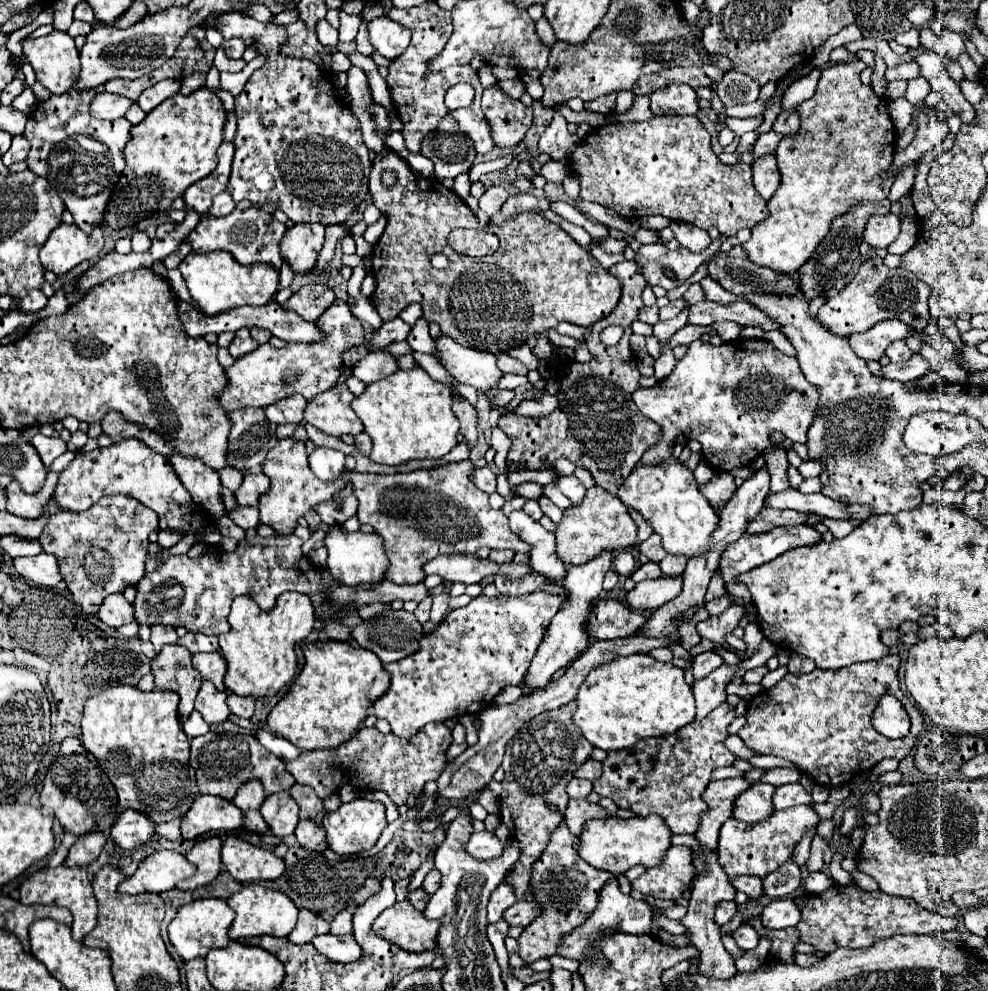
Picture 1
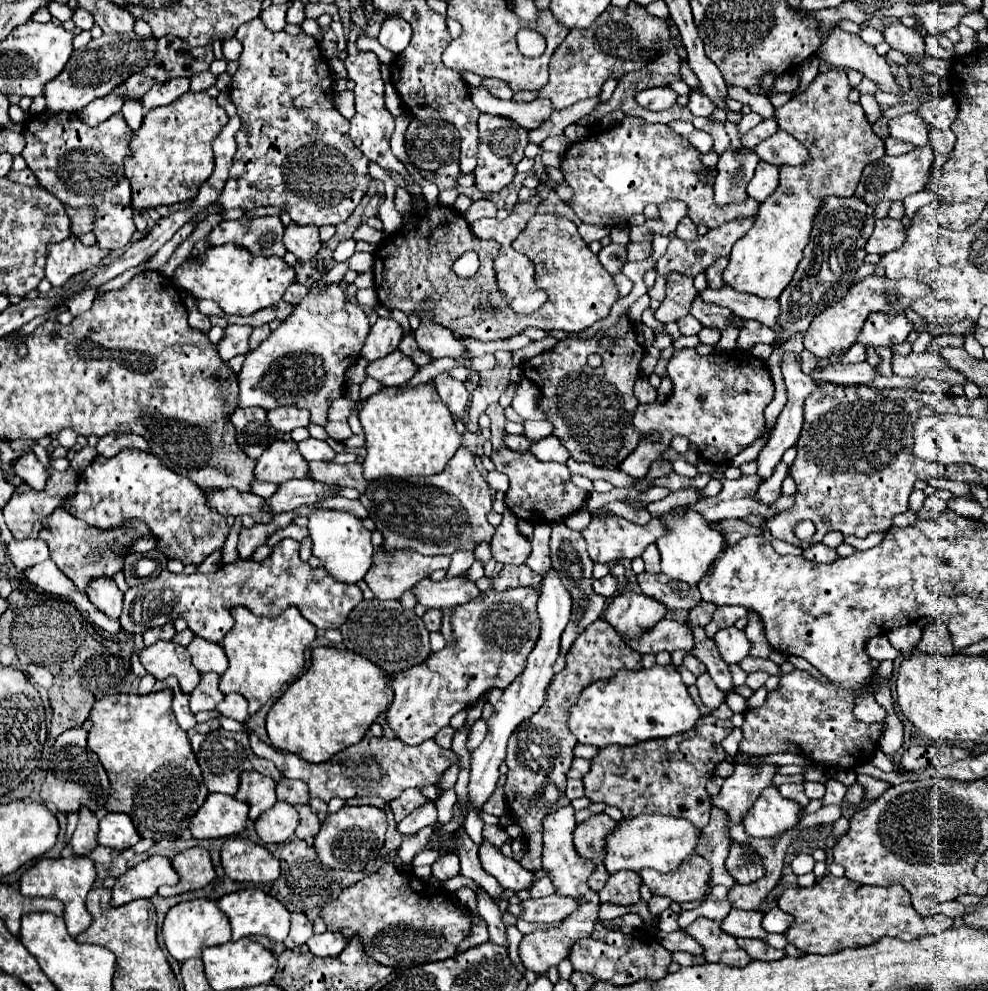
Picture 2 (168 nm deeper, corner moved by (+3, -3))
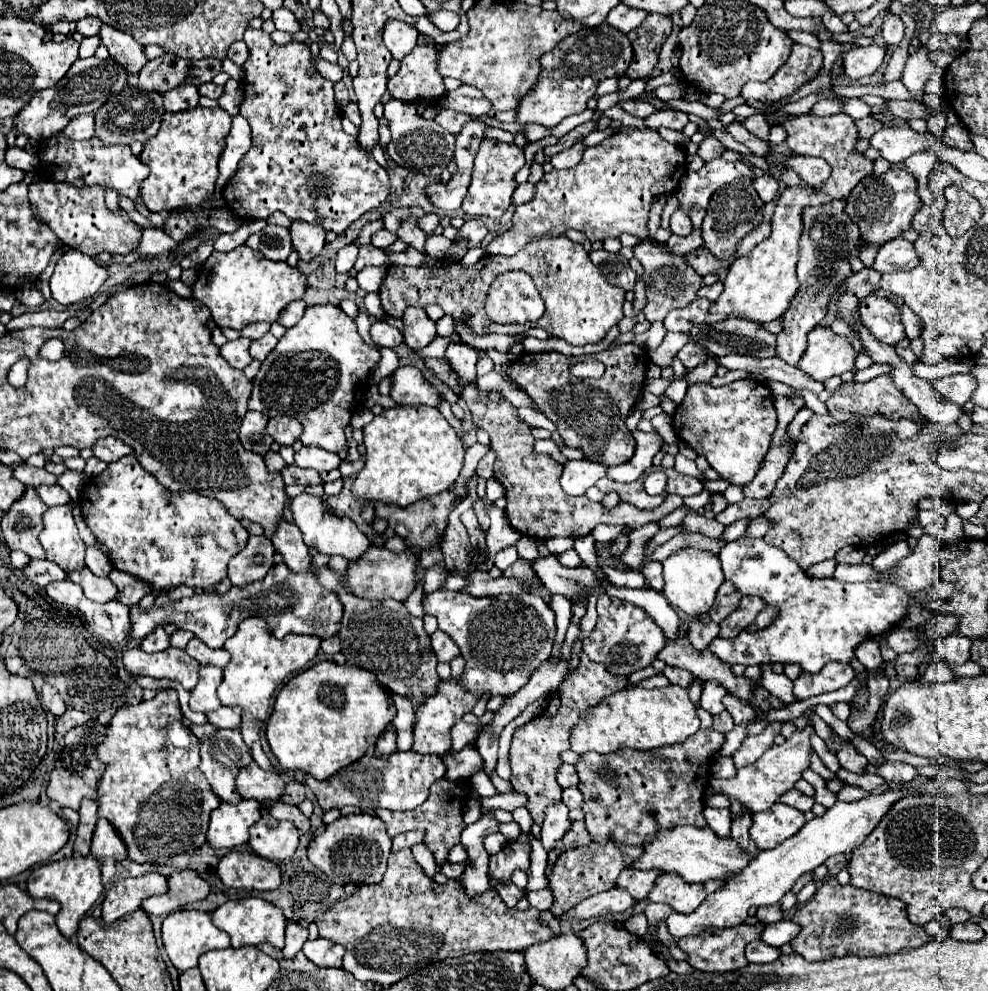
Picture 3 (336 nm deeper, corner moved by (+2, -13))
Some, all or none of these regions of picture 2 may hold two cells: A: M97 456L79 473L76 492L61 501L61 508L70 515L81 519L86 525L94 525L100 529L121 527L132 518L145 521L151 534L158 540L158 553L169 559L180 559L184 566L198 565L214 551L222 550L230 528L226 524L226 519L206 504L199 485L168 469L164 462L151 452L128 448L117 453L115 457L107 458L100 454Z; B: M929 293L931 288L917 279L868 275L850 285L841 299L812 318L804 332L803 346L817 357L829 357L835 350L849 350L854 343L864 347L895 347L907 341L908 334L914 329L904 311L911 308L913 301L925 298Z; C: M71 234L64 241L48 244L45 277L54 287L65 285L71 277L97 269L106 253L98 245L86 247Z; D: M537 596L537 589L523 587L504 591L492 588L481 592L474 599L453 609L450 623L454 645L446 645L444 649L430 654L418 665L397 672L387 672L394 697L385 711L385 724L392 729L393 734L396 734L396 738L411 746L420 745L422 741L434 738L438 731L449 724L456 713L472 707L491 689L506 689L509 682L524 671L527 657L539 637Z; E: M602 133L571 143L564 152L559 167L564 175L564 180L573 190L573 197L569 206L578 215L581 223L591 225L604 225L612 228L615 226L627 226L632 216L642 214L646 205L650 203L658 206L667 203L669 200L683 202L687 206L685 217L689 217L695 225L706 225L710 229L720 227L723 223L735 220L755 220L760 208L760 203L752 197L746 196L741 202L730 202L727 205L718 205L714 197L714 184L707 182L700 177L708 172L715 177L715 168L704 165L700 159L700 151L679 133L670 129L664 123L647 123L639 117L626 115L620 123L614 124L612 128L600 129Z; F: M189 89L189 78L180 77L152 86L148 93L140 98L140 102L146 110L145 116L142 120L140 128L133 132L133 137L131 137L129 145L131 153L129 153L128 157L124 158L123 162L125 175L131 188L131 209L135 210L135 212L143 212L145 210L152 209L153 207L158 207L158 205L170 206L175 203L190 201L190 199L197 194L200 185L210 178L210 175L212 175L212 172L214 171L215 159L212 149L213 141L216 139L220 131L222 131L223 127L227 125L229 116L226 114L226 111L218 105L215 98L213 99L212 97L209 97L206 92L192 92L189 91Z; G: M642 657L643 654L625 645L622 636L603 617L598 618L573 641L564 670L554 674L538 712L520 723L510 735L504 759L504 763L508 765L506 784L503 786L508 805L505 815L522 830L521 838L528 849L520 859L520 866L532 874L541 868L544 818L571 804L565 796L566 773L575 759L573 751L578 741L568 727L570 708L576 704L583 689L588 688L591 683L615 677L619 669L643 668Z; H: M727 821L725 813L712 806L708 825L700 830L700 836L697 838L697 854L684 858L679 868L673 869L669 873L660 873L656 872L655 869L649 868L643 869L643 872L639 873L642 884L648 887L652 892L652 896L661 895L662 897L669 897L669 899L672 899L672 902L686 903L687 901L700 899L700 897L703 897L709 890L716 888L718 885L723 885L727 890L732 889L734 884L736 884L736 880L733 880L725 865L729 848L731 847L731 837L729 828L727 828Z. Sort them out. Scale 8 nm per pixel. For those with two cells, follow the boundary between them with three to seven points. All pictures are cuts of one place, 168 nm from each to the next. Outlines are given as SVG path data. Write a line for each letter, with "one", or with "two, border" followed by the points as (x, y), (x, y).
A: one
B: two, border (903, 314), (873, 312), (863, 323), (855, 342)
C: one
D: one
E: one
F: two, border (188, 90), (170, 104), (150, 108), (146, 111)
G: one
H: two, border (697, 854), (708, 864), (709, 869), (706, 883), (709, 889)

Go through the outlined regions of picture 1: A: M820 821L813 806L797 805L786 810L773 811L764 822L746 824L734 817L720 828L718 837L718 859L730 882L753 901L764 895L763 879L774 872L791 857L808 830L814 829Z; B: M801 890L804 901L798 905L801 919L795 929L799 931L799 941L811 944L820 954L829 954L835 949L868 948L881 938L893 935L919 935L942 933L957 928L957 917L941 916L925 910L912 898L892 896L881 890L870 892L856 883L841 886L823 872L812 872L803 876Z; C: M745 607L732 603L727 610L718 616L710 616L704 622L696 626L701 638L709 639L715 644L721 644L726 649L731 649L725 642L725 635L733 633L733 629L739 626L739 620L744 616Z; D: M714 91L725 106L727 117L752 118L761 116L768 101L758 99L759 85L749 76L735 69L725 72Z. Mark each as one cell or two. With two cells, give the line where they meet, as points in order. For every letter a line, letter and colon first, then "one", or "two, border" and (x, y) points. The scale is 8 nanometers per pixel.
A: two, border (762, 879), (749, 873), (741, 873), (732, 883)
B: two, border (834, 883), (819, 893), (805, 893)
C: one
D: two, border (757, 99), (749, 103), (725, 107)

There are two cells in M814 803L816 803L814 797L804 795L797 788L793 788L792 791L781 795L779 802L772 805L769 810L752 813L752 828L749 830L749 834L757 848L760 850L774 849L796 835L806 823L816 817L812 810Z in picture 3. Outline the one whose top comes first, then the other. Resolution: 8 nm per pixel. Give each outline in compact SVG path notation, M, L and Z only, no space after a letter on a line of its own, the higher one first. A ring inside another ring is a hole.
M793 788L792 791L787 791L787 793L781 795L779 802L784 803L784 805L795 807L795 809L802 812L812 810L813 804L816 803L814 797L804 795L797 788Z
M778 802L767 811L752 813L749 834L758 849L774 849L796 835L814 817L813 810L802 812Z

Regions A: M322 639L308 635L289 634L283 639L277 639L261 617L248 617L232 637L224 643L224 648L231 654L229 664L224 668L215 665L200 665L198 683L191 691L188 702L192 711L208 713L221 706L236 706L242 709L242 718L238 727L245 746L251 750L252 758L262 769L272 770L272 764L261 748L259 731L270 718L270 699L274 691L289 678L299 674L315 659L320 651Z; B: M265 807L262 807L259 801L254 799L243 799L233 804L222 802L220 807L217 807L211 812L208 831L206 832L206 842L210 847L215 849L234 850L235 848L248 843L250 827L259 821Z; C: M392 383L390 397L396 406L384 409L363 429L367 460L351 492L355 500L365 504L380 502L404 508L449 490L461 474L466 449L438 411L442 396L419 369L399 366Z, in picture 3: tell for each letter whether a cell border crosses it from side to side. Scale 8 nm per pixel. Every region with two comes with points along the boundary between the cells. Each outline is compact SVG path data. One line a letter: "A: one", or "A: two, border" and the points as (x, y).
A: two, border (223, 668), (222, 679), (216, 688), (216, 695), (221, 705)
B: one
C: two, border (396, 406), (423, 405), (437, 408)

